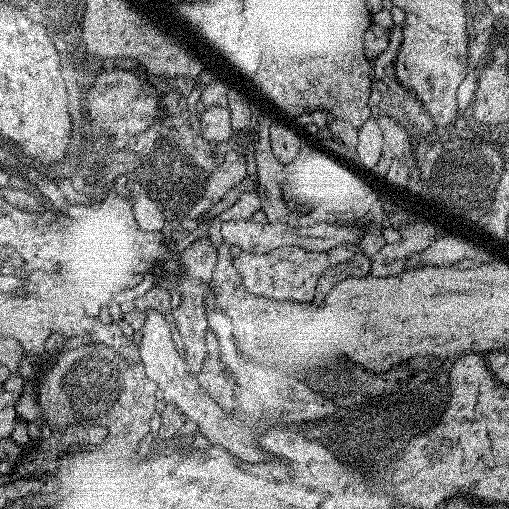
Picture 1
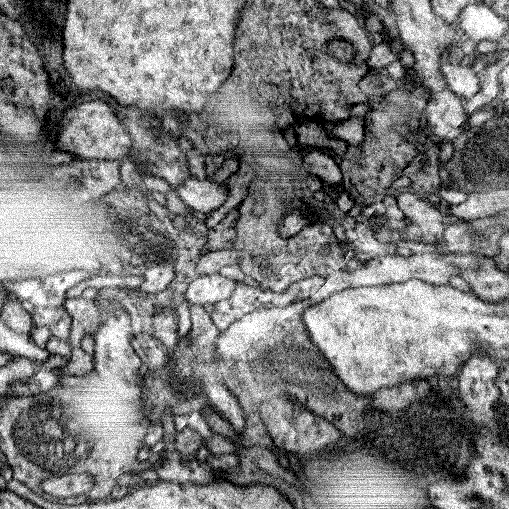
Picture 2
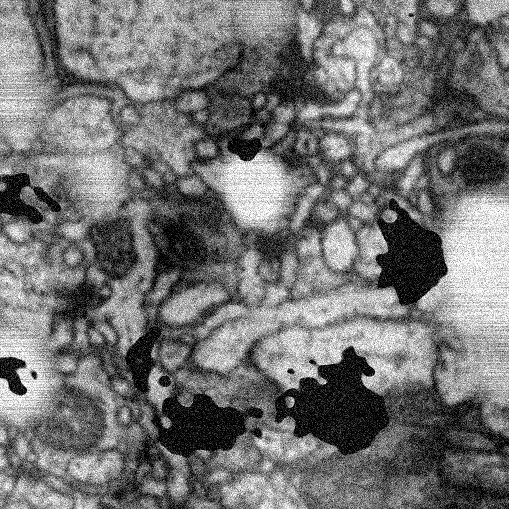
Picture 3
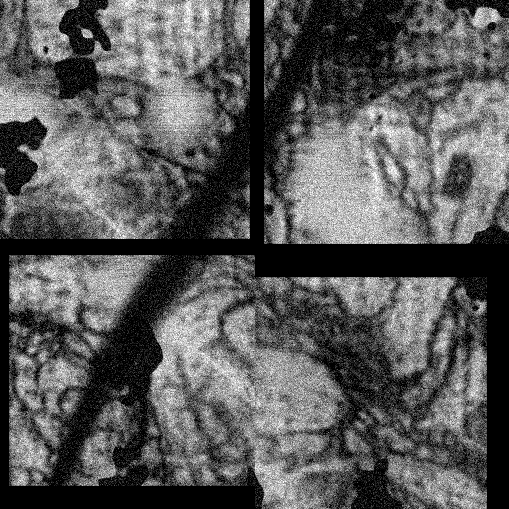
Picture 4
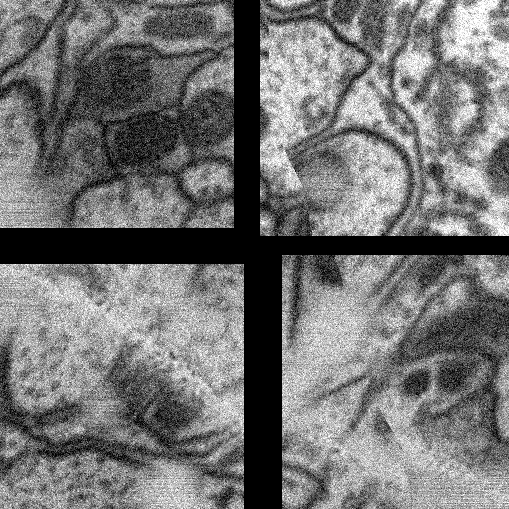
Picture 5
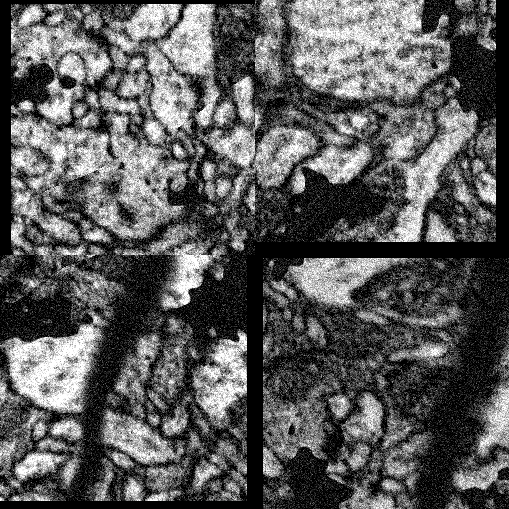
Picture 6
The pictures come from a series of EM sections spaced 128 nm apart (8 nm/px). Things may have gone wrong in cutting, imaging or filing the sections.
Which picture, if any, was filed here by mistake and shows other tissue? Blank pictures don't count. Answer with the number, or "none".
5

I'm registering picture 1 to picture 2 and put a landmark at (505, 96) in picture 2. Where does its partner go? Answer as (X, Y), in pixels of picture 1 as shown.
(476, 108)

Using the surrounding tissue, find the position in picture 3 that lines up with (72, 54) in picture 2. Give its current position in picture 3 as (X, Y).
(73, 34)

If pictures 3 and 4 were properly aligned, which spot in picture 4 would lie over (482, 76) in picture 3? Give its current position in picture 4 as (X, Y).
(454, 25)

